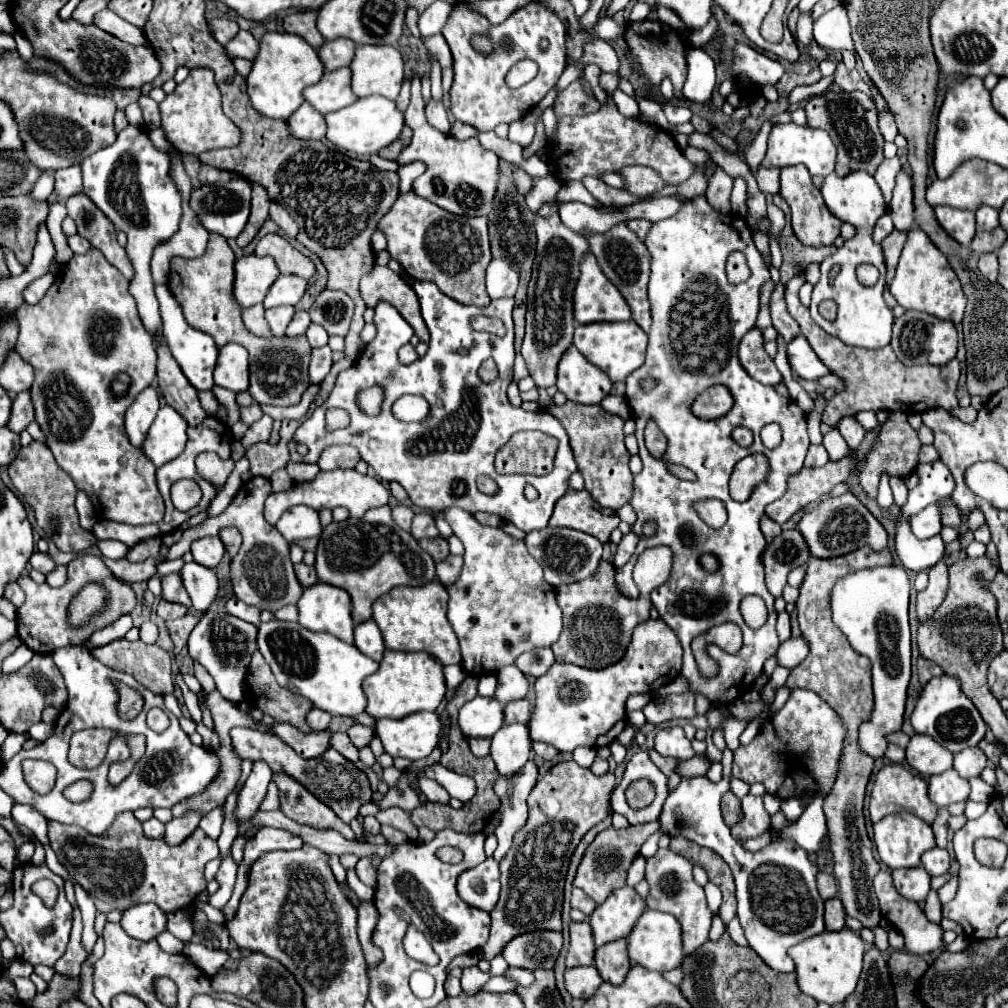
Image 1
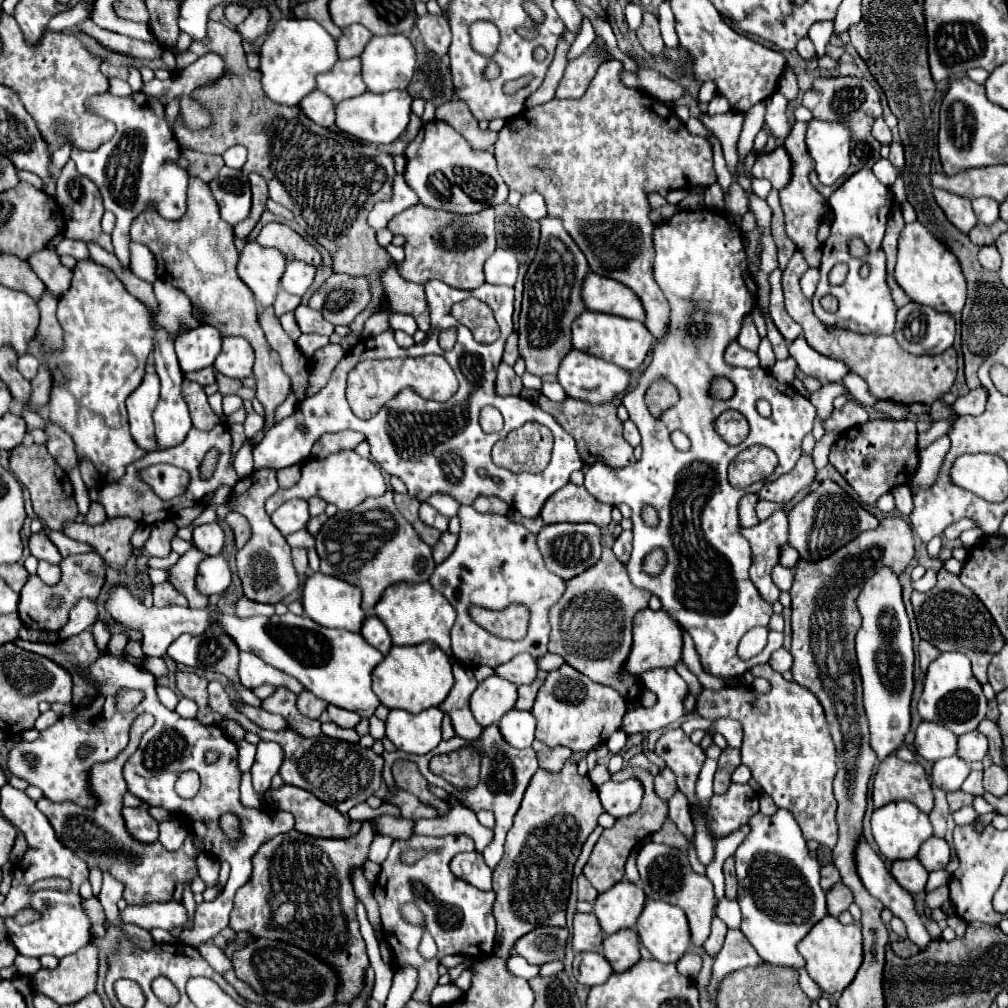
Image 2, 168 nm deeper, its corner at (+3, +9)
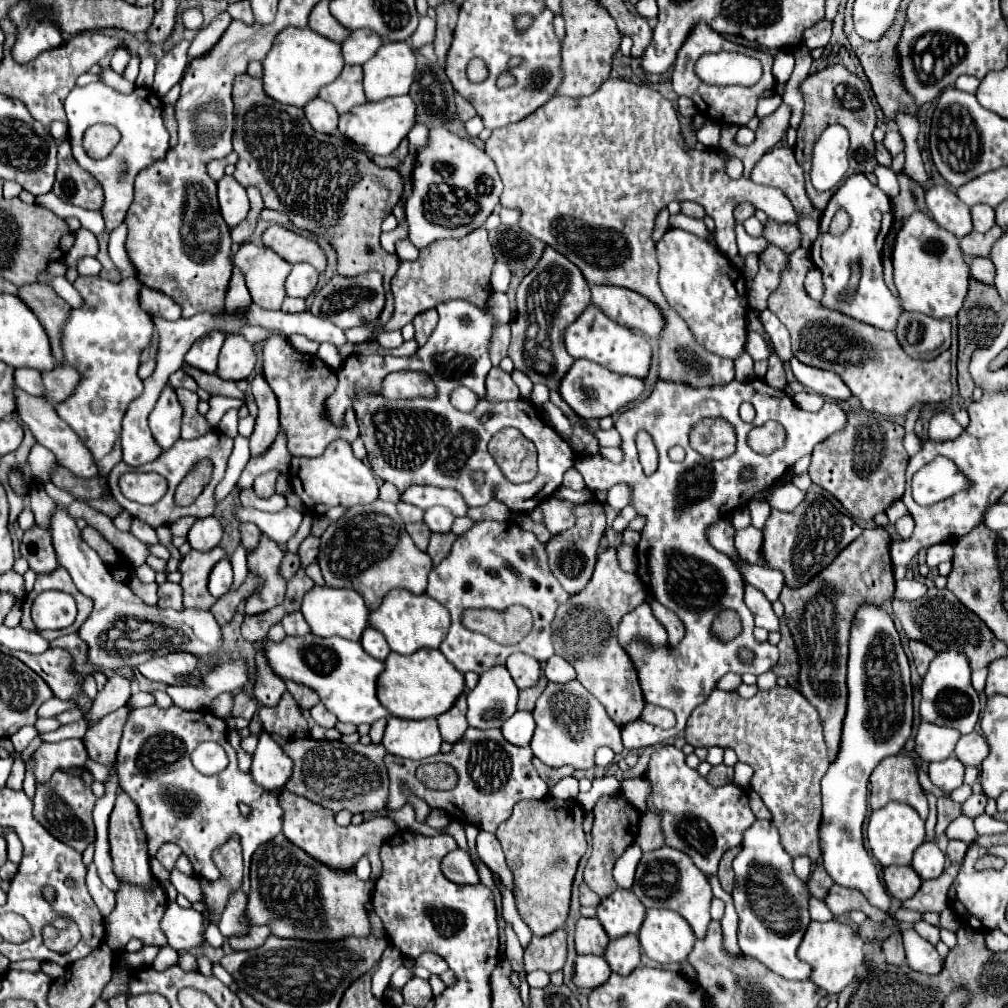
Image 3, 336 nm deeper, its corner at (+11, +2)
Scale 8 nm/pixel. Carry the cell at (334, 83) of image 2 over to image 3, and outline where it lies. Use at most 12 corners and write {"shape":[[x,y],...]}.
{"shape":[[345,65],[341,75],[319,93],[339,113],[367,101],[363,71]]}

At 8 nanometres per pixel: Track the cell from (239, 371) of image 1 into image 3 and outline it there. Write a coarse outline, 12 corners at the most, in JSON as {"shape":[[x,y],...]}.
{"shape":[[227,335],[217,375],[249,379],[257,351],[243,335]]}

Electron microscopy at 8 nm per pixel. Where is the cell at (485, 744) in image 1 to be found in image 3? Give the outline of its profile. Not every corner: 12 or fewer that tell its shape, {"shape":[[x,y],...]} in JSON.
{"shape":[[465,695],[437,717],[447,743],[459,741],[469,727]]}

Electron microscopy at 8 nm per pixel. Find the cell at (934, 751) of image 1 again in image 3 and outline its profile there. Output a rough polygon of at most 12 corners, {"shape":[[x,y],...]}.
{"shape":[[921,723],[915,753],[943,761],[961,733],[945,725]]}

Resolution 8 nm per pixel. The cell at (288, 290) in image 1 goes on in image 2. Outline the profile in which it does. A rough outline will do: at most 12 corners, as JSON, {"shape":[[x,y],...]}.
{"shape":[[291,260],[281,288],[303,296],[315,276],[315,266]]}

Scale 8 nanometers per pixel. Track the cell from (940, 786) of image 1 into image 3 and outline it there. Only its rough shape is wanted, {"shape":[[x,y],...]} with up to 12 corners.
{"shape":[[955,755],[929,765],[931,781],[945,793],[963,783]]}

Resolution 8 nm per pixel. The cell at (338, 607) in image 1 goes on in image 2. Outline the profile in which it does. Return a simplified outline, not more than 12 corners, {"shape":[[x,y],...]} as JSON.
{"shape":[[315,572],[305,580],[305,616],[359,632],[361,590]]}

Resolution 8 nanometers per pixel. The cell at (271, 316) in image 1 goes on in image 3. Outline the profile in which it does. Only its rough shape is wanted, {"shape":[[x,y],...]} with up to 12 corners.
{"shape":[[287,297],[283,303],[285,313],[305,311],[305,299]]}

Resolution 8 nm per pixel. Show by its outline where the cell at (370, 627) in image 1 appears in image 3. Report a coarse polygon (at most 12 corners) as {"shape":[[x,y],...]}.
{"shape":[[365,629],[361,645],[371,657],[385,661],[391,653],[379,631]]}

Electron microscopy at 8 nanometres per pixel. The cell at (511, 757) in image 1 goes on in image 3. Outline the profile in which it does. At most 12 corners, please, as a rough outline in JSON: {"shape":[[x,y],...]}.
{"shape":[[517,711],[503,723],[503,735],[517,747],[529,745],[535,721]]}

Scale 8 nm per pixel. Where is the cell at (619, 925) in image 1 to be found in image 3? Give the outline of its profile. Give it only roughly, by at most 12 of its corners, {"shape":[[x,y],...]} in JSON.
{"shape":[[617,889],[597,907],[611,939],[639,933],[645,905]]}

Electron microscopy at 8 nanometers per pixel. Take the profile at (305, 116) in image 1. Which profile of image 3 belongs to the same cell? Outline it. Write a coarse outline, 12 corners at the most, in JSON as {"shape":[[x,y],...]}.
{"shape":[[315,99],[305,115],[317,133],[337,133],[339,113]]}

